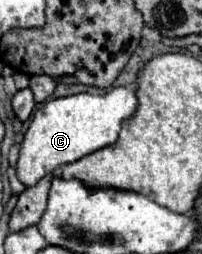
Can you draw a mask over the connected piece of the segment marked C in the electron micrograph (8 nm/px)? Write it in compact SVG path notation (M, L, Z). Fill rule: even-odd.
M118 86L104 96L94 94L74 94L66 98L48 100L36 110L32 122L22 138L20 156L16 162L18 180L30 188L46 174L54 174L68 162L76 162L86 154L92 154L112 142L116 142L120 126L136 110L136 90L128 86Z

